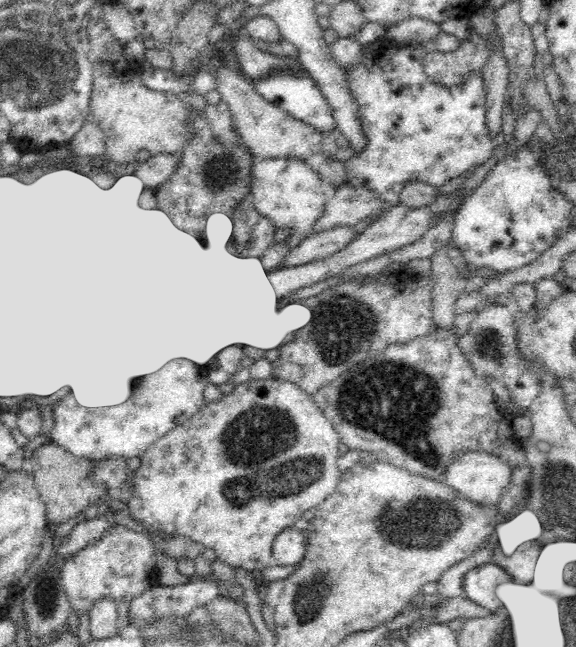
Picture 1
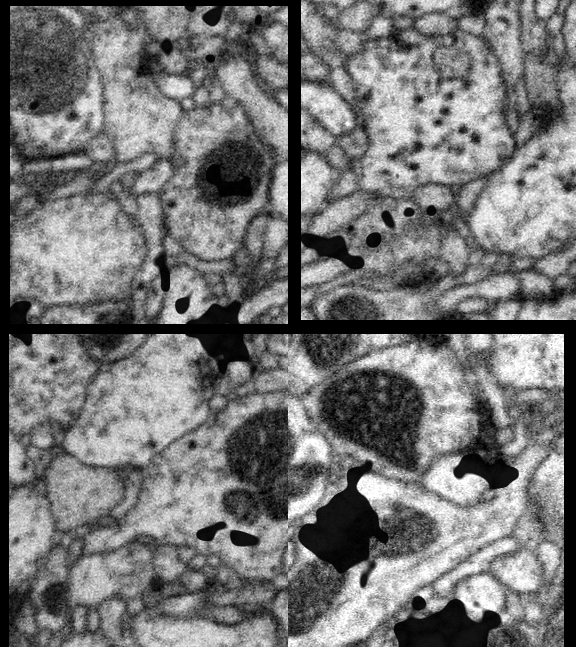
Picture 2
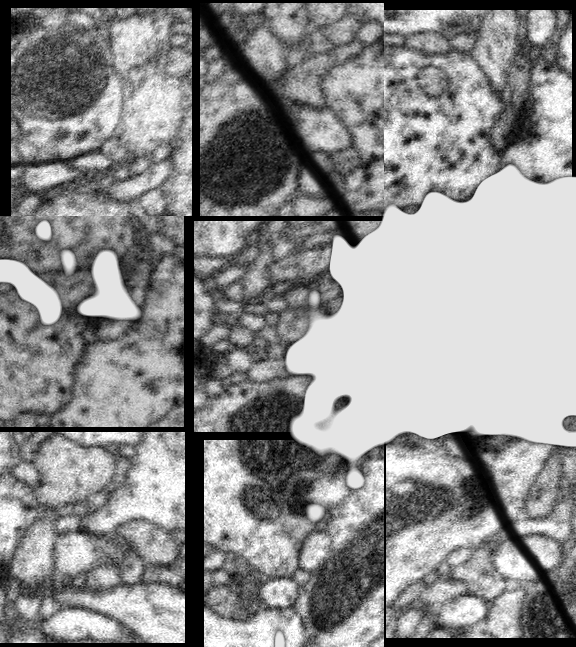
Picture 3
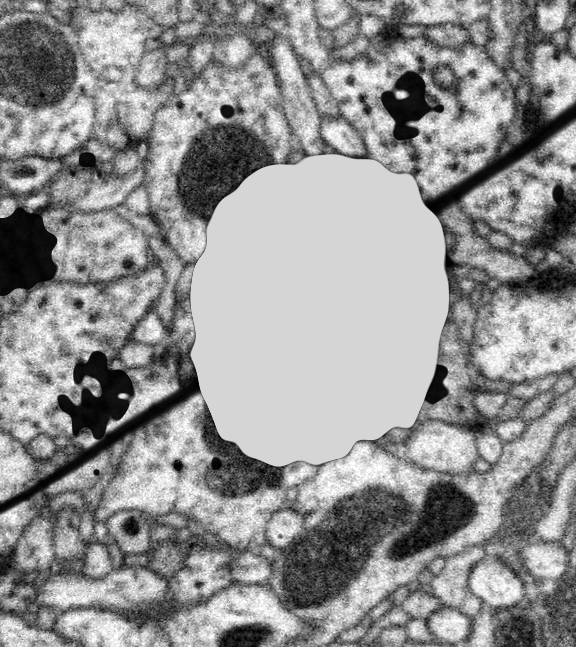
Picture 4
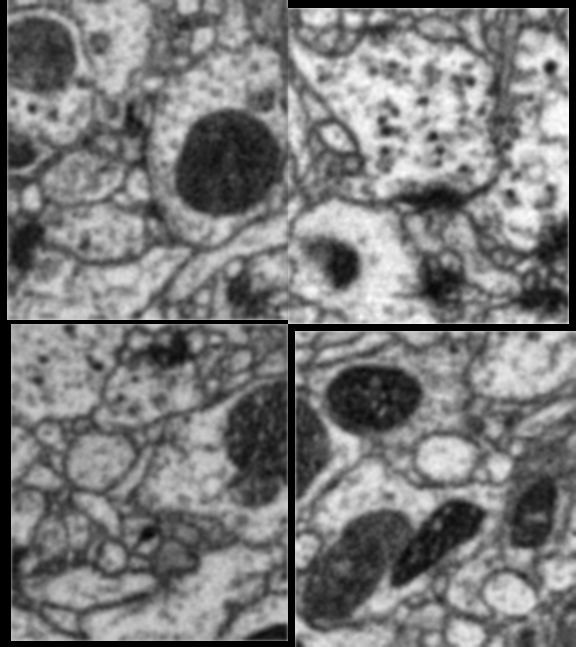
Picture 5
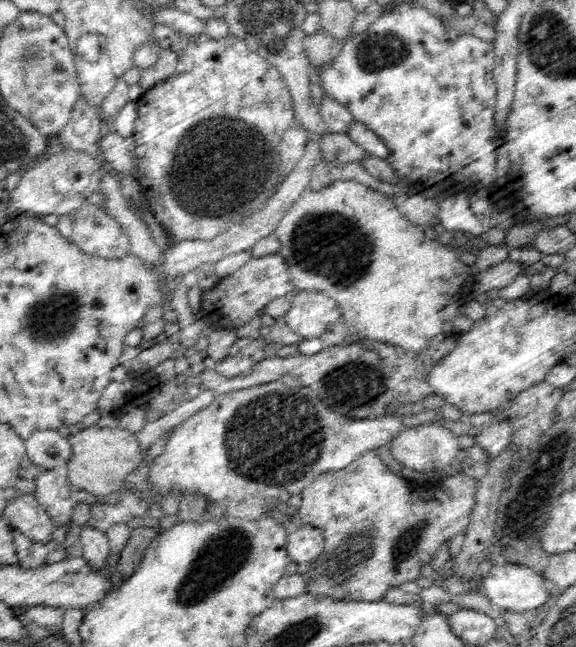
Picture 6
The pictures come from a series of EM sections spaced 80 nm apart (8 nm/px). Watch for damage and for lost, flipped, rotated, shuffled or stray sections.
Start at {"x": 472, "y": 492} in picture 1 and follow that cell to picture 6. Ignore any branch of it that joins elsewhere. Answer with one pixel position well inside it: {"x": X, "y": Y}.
{"x": 427, "y": 448}

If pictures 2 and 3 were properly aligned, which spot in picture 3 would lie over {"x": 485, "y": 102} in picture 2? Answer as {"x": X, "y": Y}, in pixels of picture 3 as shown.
{"x": 468, "y": 123}

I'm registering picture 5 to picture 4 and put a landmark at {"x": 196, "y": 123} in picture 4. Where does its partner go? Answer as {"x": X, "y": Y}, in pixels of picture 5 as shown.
{"x": 200, "y": 114}

